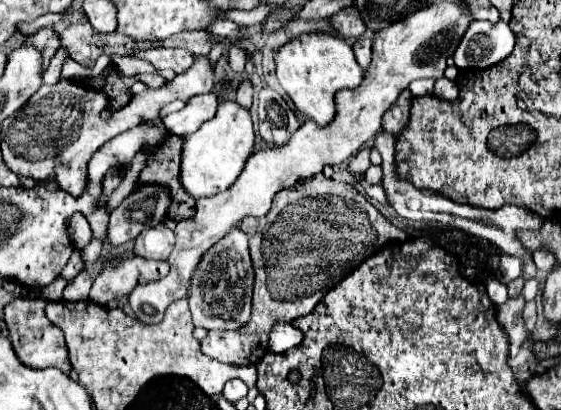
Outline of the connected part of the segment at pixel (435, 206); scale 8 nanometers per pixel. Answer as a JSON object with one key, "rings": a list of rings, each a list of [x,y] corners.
{"rings":[[[379,131],[377,137],[373,139],[373,147],[381,153],[381,169],[383,169],[383,189],[385,189],[385,195],[387,195],[387,203],[397,211],[399,217],[403,219],[411,219],[411,221],[437,221],[437,223],[443,223],[443,225],[449,225],[449,227],[455,227],[455,229],[461,229],[469,235],[475,235],[475,237],[483,237],[483,239],[489,239],[493,241],[497,247],[501,247],[503,253],[507,255],[513,255],[517,259],[523,261],[523,281],[529,281],[537,275],[537,267],[533,263],[533,257],[531,253],[527,253],[527,249],[523,247],[523,243],[519,241],[519,233],[521,231],[537,231],[541,225],[543,225],[543,217],[523,209],[523,207],[515,207],[515,205],[505,205],[501,209],[471,209],[469,205],[459,205],[439,193],[429,193],[429,191],[419,191],[415,189],[409,181],[403,181],[403,179],[397,179],[395,177],[395,163],[393,163],[393,155],[395,155],[395,137],[385,133],[385,131]]]}

